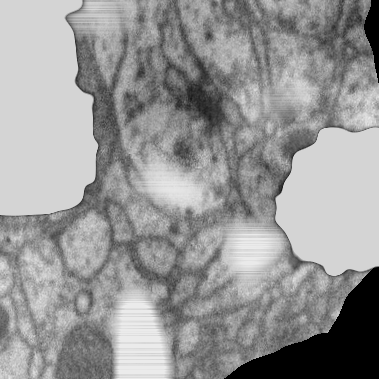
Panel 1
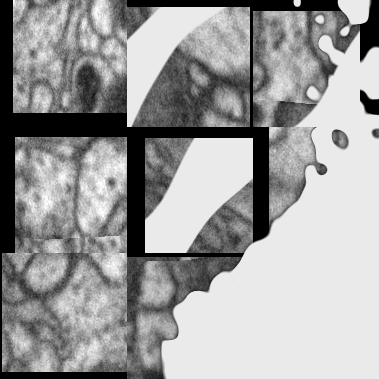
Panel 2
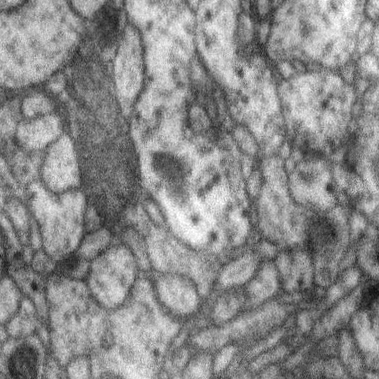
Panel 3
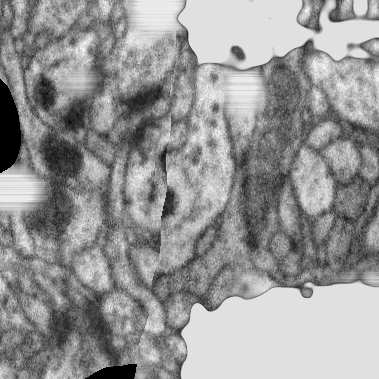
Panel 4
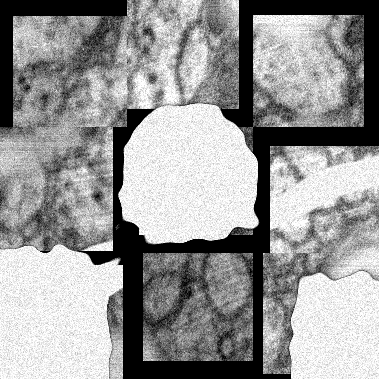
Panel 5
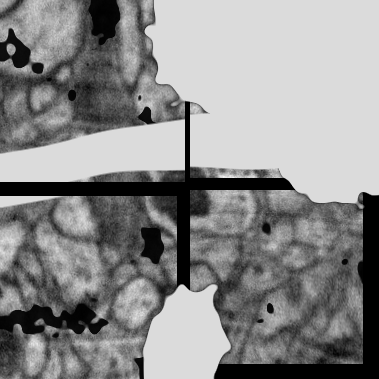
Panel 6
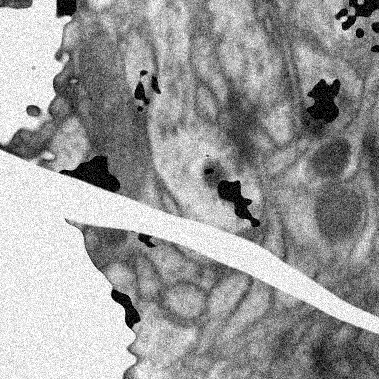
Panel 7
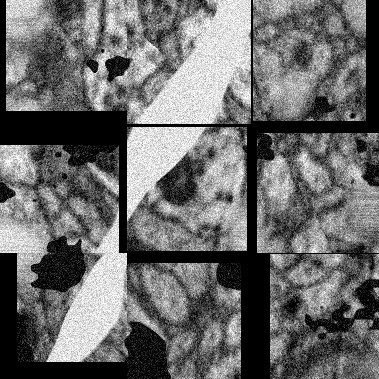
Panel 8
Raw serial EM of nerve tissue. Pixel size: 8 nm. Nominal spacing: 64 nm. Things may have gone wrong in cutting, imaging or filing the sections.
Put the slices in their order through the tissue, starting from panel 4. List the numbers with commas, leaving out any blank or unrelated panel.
4, 7, 1, 5, 3, 2, 6, 8

